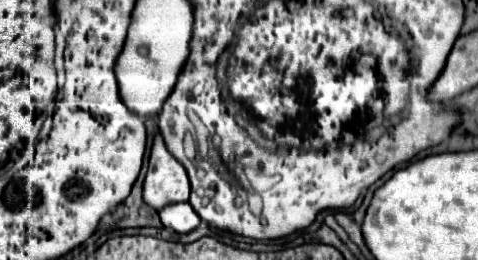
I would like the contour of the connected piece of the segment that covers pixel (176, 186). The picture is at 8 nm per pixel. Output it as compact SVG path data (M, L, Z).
M155 134L153 138L149 170L143 184L143 200L153 210L189 200L187 172L183 164L169 154L161 134Z

